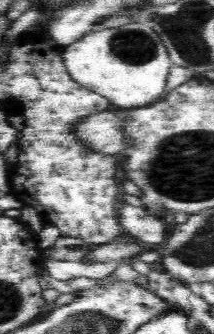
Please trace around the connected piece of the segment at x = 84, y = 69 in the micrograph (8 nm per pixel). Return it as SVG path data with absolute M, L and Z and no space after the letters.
M130 23L88 32L80 40L66 45L61 57L72 80L105 96L119 111L143 107L163 98L172 66L164 43L149 23Z

